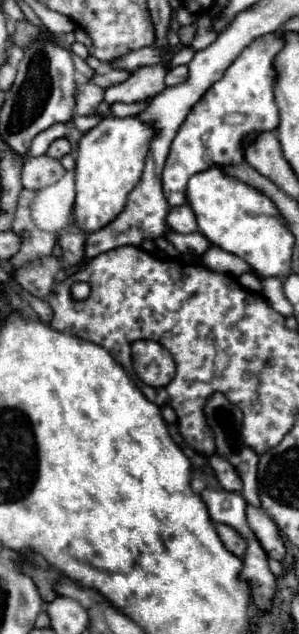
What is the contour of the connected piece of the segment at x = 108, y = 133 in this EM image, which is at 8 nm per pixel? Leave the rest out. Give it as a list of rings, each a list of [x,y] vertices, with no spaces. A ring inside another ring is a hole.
[[[104,117],[94,129],[90,129],[88,133],[84,133],[84,137],[80,139],[78,145],[78,153],[76,153],[76,203],[74,203],[74,217],[76,217],[76,225],[80,229],[84,229],[86,233],[96,231],[98,227],[104,227],[106,223],[110,223],[110,219],[114,219],[114,215],[118,215],[122,211],[122,207],[126,205],[128,193],[138,185],[142,171],[144,171],[144,161],[150,149],[152,139],[158,135],[158,131],[154,129],[152,123],[140,121],[140,117]]]

